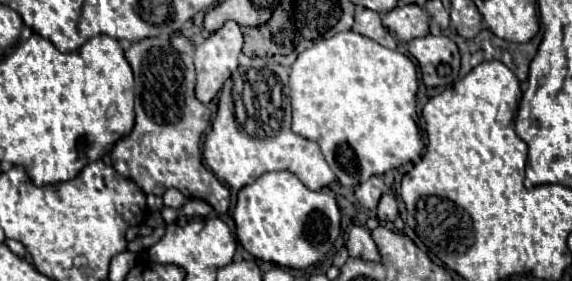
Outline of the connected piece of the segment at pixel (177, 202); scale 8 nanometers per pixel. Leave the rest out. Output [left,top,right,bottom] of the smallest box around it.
[164,191,188,209]

